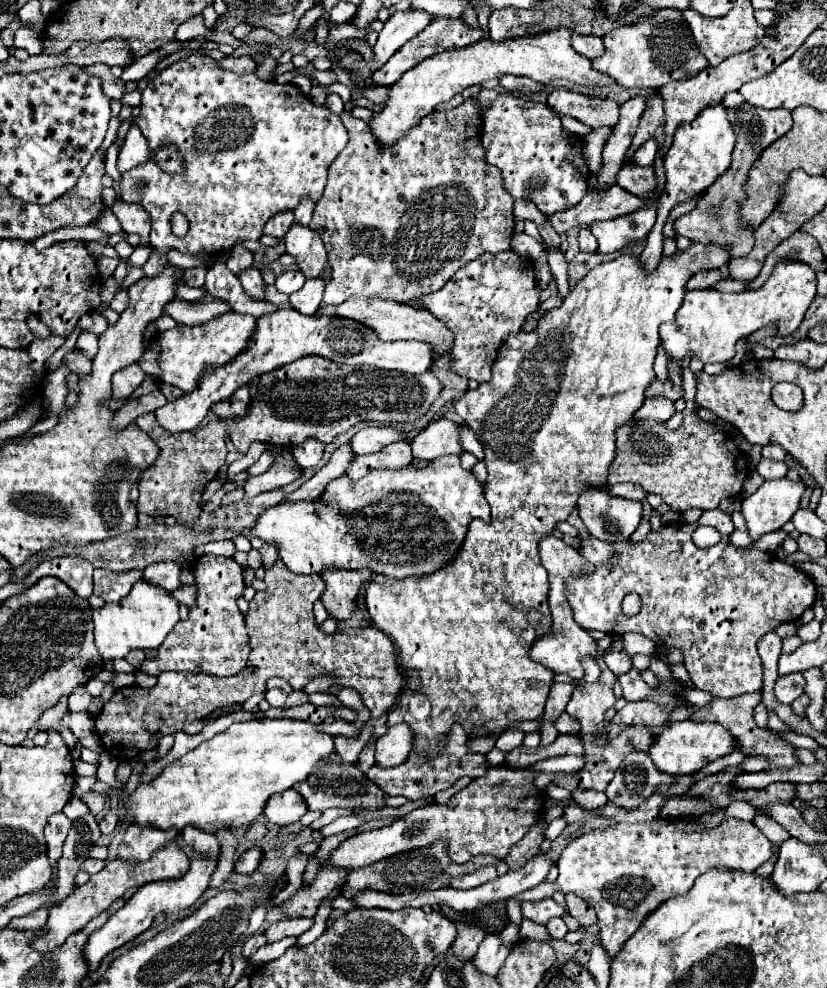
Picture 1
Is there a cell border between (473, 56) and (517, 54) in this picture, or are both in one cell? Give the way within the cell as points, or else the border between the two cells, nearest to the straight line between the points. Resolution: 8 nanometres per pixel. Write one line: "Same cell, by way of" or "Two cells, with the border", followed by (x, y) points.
Same cell, by way of (495, 61)

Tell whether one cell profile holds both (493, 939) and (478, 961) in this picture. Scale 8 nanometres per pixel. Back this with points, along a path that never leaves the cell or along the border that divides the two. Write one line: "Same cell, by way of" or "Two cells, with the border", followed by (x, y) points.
Same cell, by way of (487, 952)

